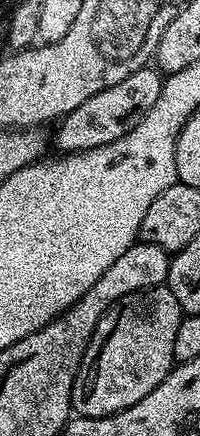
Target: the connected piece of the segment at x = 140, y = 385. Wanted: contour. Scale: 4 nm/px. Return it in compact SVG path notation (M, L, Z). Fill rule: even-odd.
M168 286L147 287L123 297L97 322L73 382L72 410L86 419L117 415L143 401L173 370L175 333L183 312Z

